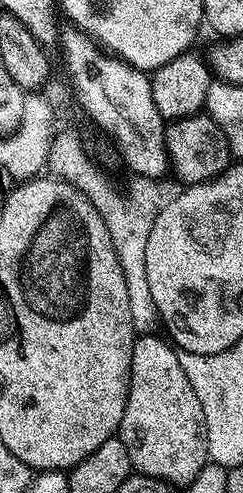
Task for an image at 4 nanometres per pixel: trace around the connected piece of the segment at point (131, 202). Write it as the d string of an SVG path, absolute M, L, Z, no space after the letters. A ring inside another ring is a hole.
M60 130L51 140L47 167L54 178L76 187L84 197L101 213L105 229L113 241L117 261L121 261L121 273L125 273L125 289L129 292L129 314L133 317L136 332L151 333L159 323L157 305L153 305L153 292L149 289L149 276L145 273L145 245L149 245L149 229L161 206L160 184L154 179L128 178L123 188L115 183L91 160L87 147L71 131Z

